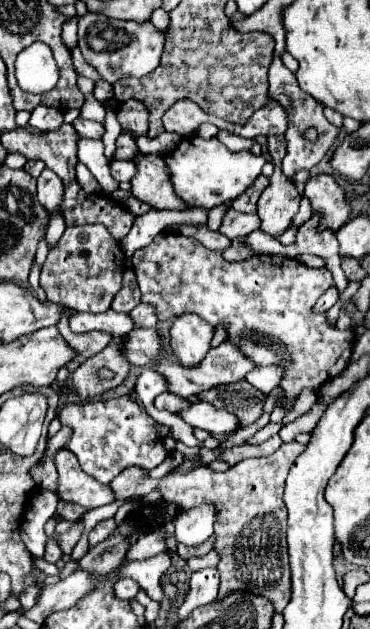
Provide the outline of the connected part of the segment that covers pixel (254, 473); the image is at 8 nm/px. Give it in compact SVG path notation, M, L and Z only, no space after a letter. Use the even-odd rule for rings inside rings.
M290 441L282 447L258 459L246 459L226 473L212 473L208 467L198 465L188 473L170 473L162 479L150 479L144 469L124 469L112 483L114 497L124 501L132 495L148 495L150 491L162 491L164 501L178 501L180 509L192 509L200 503L212 503L216 507L214 549L220 553L218 573L220 591L216 603L234 591L248 591L266 597L276 613L284 611L290 601L290 565L286 553L286 505L282 501L284 481L294 465L296 457L306 447ZM248 529L248 535L244 531Z

